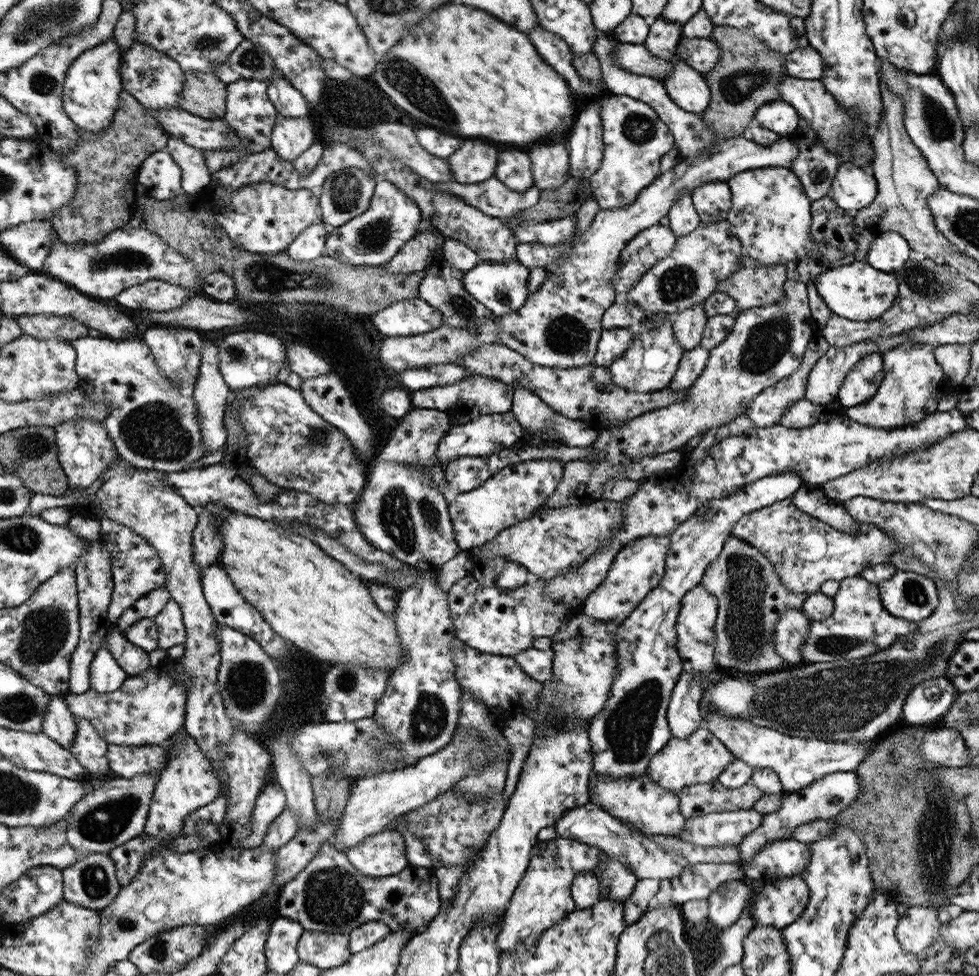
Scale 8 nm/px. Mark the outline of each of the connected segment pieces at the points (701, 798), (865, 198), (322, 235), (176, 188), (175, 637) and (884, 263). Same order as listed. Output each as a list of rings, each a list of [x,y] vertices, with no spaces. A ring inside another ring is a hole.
[[[714,779],[708,784],[684,787],[677,794],[677,799],[682,816],[688,819],[710,813],[752,809],[762,794],[751,782],[742,788],[732,790]]]
[[[851,162],[838,165],[831,184],[830,196],[847,212],[856,213],[872,204],[877,195],[874,175]]]
[[[322,222],[309,226],[285,251],[286,255],[296,261],[313,261],[320,258],[322,250],[326,248],[327,231],[327,225]]]
[[[167,150],[154,151],[142,161],[138,182],[148,188],[147,196],[155,199],[168,200],[183,192],[181,167]]]
[[[168,600],[166,606],[152,619],[159,634],[158,649],[168,650],[172,646],[184,644],[187,634],[180,605],[175,600]]]
[[[883,232],[872,238],[867,262],[878,271],[893,273],[913,256],[908,242],[902,236],[896,232]]]

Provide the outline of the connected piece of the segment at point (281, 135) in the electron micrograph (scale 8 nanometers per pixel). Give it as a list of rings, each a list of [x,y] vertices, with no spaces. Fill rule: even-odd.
[[[311,114],[302,118],[278,115],[273,126],[271,149],[282,160],[294,161],[318,139]]]

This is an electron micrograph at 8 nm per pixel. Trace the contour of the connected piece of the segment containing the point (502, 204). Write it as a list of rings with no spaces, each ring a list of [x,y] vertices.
[[[496,177],[476,184],[435,183],[440,192],[457,196],[480,212],[493,217],[505,219],[519,211],[530,209],[541,198],[541,192],[535,184],[527,192],[514,192]]]

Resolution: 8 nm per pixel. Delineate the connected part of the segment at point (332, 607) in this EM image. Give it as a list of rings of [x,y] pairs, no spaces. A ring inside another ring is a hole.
[[[233,509],[227,512],[227,518],[222,519],[218,532],[224,540],[219,564],[226,569],[238,592],[282,638],[330,664],[353,664],[376,670],[387,668],[392,670],[392,674],[403,664],[405,648],[394,614],[382,611],[374,598],[370,598],[371,592],[360,577],[356,578],[353,571],[326,554],[316,542],[292,533],[287,526],[274,520],[266,521]]]

